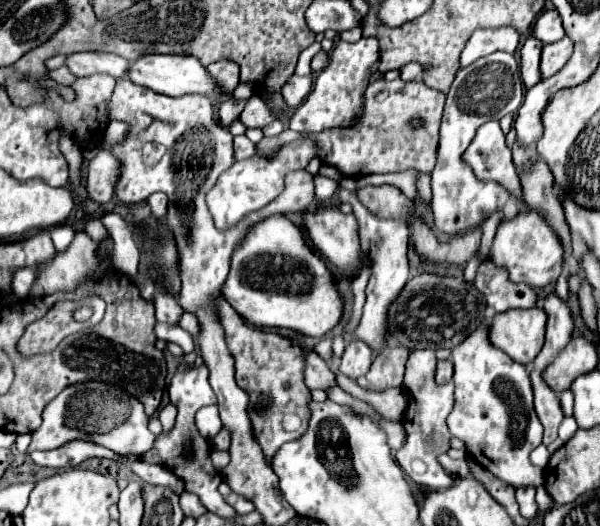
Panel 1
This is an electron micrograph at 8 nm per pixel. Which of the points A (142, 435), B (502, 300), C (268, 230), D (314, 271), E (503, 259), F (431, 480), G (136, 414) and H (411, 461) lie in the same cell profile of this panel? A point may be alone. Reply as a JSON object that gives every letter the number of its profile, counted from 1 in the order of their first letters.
{"A":1,"B":2,"C":3,"D":3,"E":4,"F":5,"G":1,"H":5}

